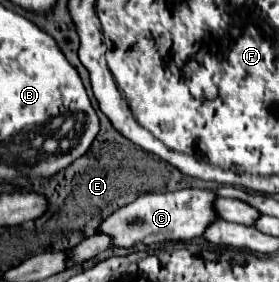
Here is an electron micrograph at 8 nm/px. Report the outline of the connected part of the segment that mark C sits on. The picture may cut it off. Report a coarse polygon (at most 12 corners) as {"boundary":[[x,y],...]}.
{"boundary":[[210,190],[142,194],[102,220],[114,248],[202,236]]}

